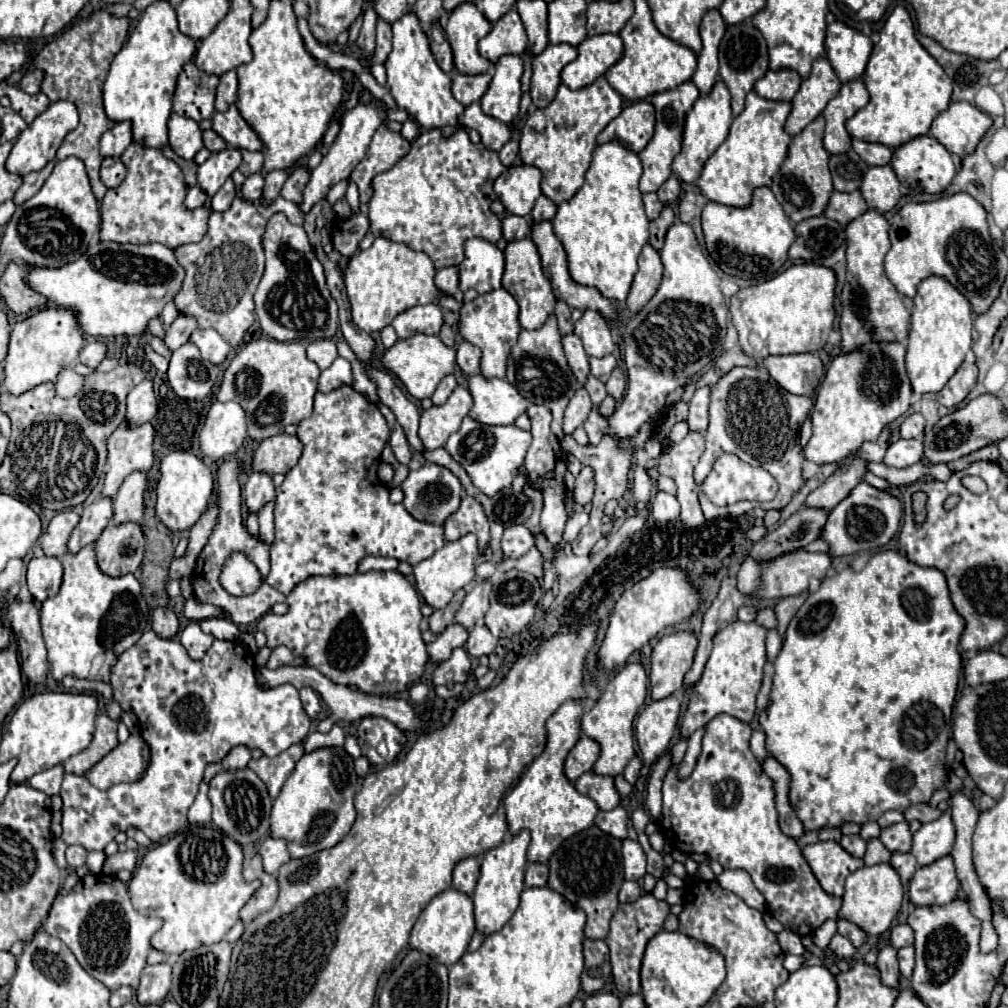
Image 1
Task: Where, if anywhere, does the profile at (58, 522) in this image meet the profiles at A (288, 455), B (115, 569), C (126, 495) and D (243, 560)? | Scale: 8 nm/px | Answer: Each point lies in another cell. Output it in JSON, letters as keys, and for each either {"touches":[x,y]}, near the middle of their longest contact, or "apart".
{"A":"apart","B":"apart","C":"apart","D":"apart"}

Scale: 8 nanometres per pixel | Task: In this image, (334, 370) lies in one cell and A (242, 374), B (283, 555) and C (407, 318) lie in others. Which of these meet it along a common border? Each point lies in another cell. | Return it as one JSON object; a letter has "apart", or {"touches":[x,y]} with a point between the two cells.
{"A":{"touches":[317,381]},"B":{"touches":[333,389]},"C":"apart"}

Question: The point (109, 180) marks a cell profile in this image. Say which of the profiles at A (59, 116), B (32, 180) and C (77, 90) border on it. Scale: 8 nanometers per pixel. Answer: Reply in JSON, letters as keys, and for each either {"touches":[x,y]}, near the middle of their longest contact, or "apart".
{"A":"apart","B":"apart","C":{"touches":[100,176]}}

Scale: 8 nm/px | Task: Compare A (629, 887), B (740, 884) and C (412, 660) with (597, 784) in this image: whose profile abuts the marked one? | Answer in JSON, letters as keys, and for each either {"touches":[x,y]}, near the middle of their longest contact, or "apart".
{"A":"apart","B":"apart","C":"apart"}

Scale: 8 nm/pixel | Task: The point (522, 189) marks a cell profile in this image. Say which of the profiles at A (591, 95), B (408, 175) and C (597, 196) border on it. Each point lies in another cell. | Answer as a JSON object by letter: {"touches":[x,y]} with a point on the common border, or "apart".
{"A":{"touches":[540,171]},"B":{"touches":[494,182]},"C":"apart"}

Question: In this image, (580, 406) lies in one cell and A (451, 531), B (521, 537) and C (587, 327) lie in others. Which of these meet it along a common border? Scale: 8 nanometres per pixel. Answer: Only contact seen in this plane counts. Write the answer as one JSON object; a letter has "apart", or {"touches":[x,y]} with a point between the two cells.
{"A":"apart","B":"apart","C":"apart"}

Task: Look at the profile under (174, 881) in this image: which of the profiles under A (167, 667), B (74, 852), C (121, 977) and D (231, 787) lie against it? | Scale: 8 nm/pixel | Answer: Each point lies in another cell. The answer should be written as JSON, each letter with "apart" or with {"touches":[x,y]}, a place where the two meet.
{"A":{"touches":[171,835]},"B":"apart","C":{"touches":[145,914]},"D":{"touches":[227,835]}}

